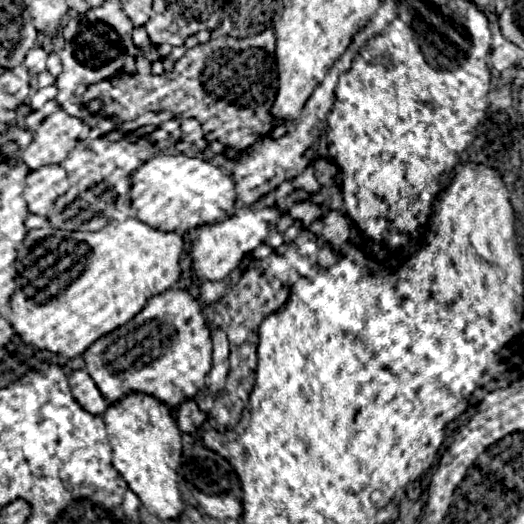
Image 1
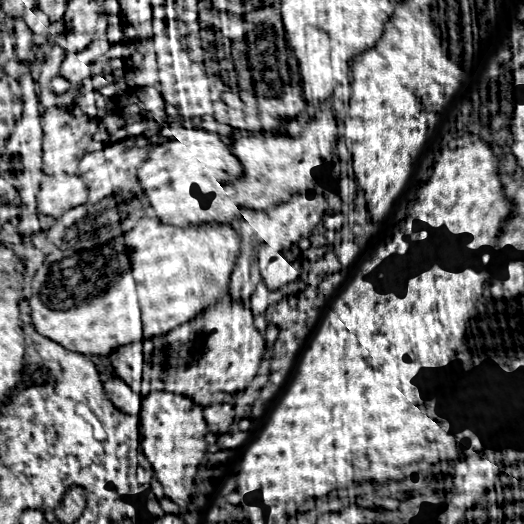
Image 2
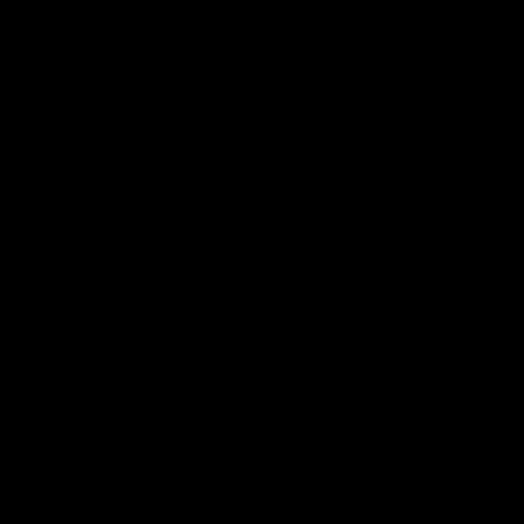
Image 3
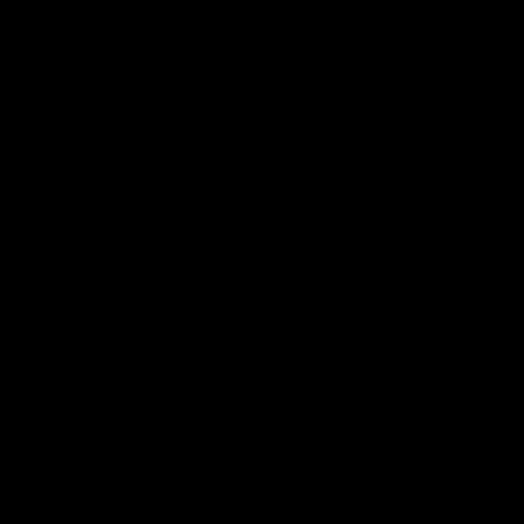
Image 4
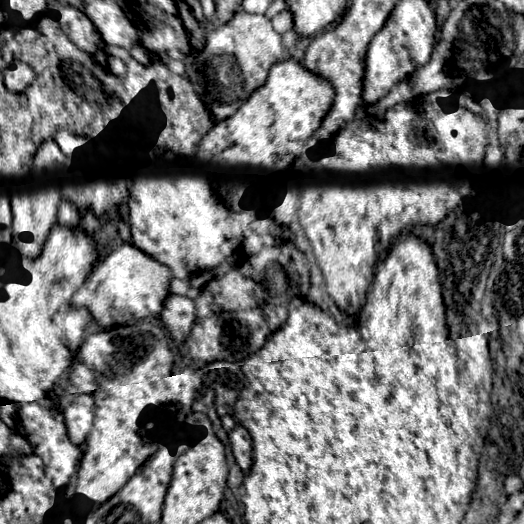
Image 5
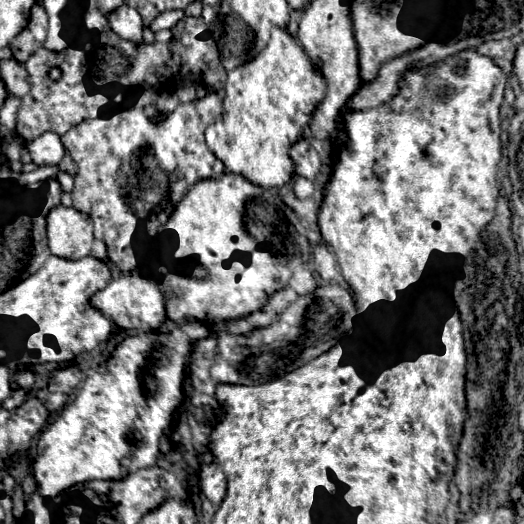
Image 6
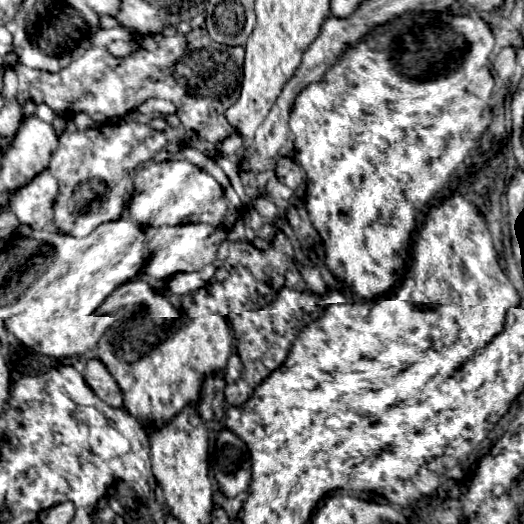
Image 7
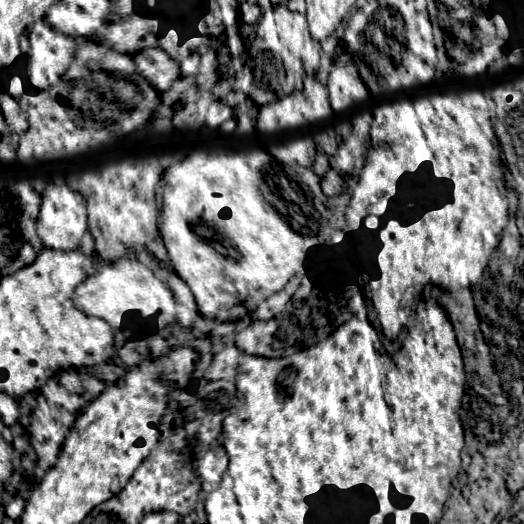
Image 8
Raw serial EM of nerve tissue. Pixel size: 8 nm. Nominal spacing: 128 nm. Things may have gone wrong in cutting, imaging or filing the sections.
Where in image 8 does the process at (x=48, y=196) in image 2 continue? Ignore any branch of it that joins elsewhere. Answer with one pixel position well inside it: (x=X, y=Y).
(x=62, y=223)

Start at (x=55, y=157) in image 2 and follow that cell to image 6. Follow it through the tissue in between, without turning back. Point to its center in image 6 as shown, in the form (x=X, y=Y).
(x=10, y=230)

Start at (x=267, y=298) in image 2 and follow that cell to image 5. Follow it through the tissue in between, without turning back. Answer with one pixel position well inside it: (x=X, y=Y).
(x=179, y=316)

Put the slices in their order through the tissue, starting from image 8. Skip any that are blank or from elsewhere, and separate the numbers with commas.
8, 6, 5, 7, 1, 2

